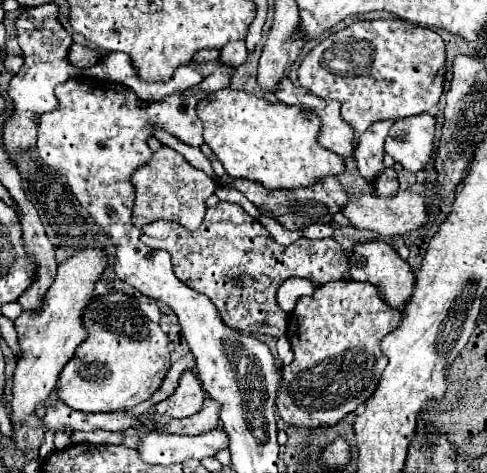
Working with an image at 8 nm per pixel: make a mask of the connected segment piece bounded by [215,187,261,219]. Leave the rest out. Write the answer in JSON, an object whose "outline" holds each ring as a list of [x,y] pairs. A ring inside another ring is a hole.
{"outline":[[[217,187],[217,189],[215,189],[215,195],[217,195],[219,199],[239,203],[239,205],[241,205],[241,207],[245,207],[245,211],[249,211],[255,219],[261,215],[261,213],[257,213],[257,209],[255,209],[247,199],[245,199],[245,195],[243,195],[243,193],[239,193],[235,187]]]}

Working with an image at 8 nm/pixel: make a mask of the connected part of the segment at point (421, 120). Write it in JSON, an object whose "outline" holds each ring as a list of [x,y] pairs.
{"outline":[[[429,113],[397,119],[385,139],[385,151],[407,171],[421,171],[433,155],[435,123]]]}

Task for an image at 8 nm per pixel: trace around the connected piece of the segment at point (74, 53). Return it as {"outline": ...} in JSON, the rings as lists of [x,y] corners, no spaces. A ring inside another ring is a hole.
{"outline":[[[73,45],[71,51],[69,51],[69,61],[81,69],[87,69],[87,67],[93,67],[99,63],[99,59],[103,57],[101,51],[97,49],[89,49],[89,47],[83,47],[83,45]]]}

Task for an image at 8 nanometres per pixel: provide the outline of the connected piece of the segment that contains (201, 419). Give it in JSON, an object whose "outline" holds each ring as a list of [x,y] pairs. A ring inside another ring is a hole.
{"outline":[[[207,397],[203,401],[203,407],[197,411],[197,415],[187,419],[171,419],[161,427],[163,433],[177,433],[177,435],[201,435],[219,425],[219,409],[221,405]]]}

